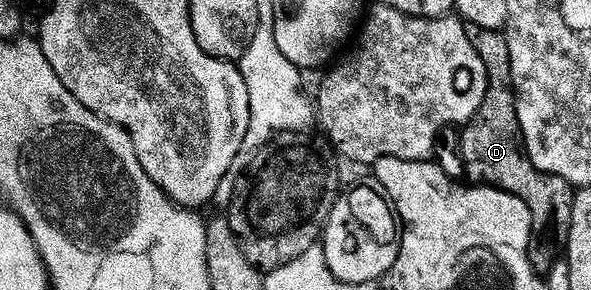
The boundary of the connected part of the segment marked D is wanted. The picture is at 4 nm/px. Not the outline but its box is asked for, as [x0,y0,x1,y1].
[461,25,574,272]

